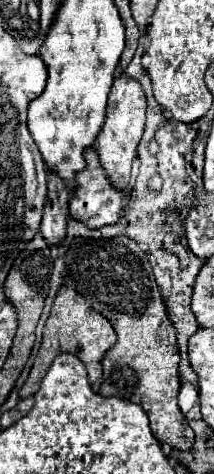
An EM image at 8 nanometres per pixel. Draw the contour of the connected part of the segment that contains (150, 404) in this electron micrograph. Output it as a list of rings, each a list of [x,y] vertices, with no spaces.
[[[128,236],[112,240],[74,238],[64,262],[68,268],[66,286],[82,294],[94,310],[106,316],[118,334],[118,342],[102,360],[104,384],[100,394],[140,404],[150,418],[150,428],[158,442],[182,452],[192,450],[194,432],[178,408],[178,332],[166,314],[148,254]]]

